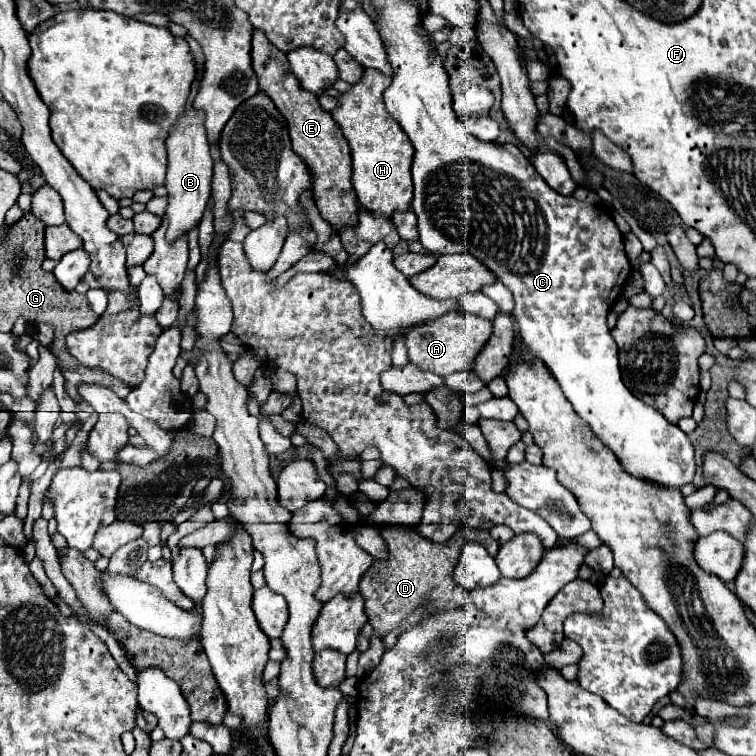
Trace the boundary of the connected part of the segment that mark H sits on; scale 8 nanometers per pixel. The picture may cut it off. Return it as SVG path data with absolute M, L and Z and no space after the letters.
M366 69L362 81L352 85L338 101L340 107L332 111L332 119L338 123L352 153L352 183L358 195L360 207L372 215L392 217L396 211L408 211L412 201L412 177L410 163L414 149L402 127L388 115L384 107L384 87L390 79L376 69Z

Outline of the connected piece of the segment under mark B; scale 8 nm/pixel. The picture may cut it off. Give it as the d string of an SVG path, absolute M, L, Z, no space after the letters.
M188 107L168 137L168 173L166 173L166 189L168 189L168 207L166 221L168 231L166 237L174 243L178 237L188 235L188 231L196 229L204 217L206 203L212 193L212 157L204 129L204 115L194 107Z

